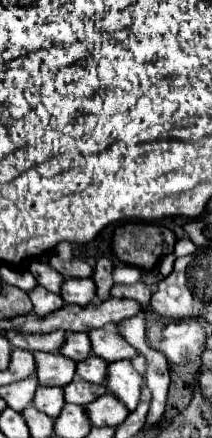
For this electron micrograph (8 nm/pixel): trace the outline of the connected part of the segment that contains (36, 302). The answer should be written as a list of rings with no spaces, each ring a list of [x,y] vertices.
[[[37,285],[31,291],[27,291],[27,295],[29,295],[31,303],[33,303],[33,311],[37,315],[41,315],[41,317],[49,315],[49,313],[53,313],[53,311],[57,311],[57,309],[63,307],[63,299],[59,295],[55,295],[55,293],[49,293],[41,285]]]

